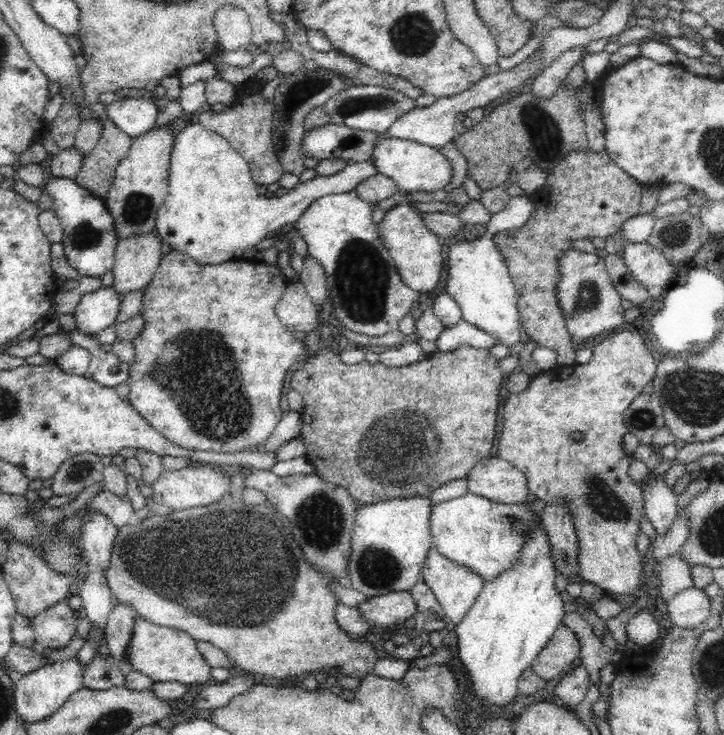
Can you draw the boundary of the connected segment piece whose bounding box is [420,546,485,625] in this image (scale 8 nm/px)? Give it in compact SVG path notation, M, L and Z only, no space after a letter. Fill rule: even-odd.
M432 546L420 569L420 577L432 590L450 623L457 625L478 598L485 582L471 568L448 560Z

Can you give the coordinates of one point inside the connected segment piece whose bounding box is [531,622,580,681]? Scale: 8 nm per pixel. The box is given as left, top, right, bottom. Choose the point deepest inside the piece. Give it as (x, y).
(556, 658)

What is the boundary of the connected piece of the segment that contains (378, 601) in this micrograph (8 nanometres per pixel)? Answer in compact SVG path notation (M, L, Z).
M400 590L369 597L357 606L357 610L370 626L388 627L412 617L416 612L416 605L409 590Z

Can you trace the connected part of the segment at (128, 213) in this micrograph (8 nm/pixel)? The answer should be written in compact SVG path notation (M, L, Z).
M162 124L158 128L153 127L146 134L133 139L128 154L124 160L120 160L117 167L115 177L110 185L109 191L105 196L104 204L112 216L114 230L116 231L117 240L120 238L128 238L128 236L142 236L142 234L150 234L155 230L157 212L164 204L168 192L168 168L170 168L170 156L173 149L173 138L178 133L172 133L172 127L168 124Z

